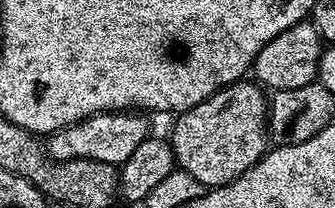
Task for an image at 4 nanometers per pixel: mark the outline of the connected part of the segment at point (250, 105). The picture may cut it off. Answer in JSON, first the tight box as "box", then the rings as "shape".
{"box":[170,82,270,189],"shape":[[[237,82],[235,84],[227,84],[224,88],[219,88],[210,98],[206,98],[202,102],[198,102],[198,106],[194,106],[189,112],[179,113],[176,124],[176,129],[170,135],[170,143],[172,146],[172,153],[176,155],[176,163],[181,169],[190,174],[194,174],[194,178],[198,178],[198,182],[204,185],[205,189],[209,188],[223,188],[225,184],[234,182],[243,172],[250,170],[264,157],[264,153],[269,151],[270,137],[268,135],[268,101],[269,97],[266,95],[265,89],[259,83],[251,82],[252,84],[244,84],[248,82]]]}

